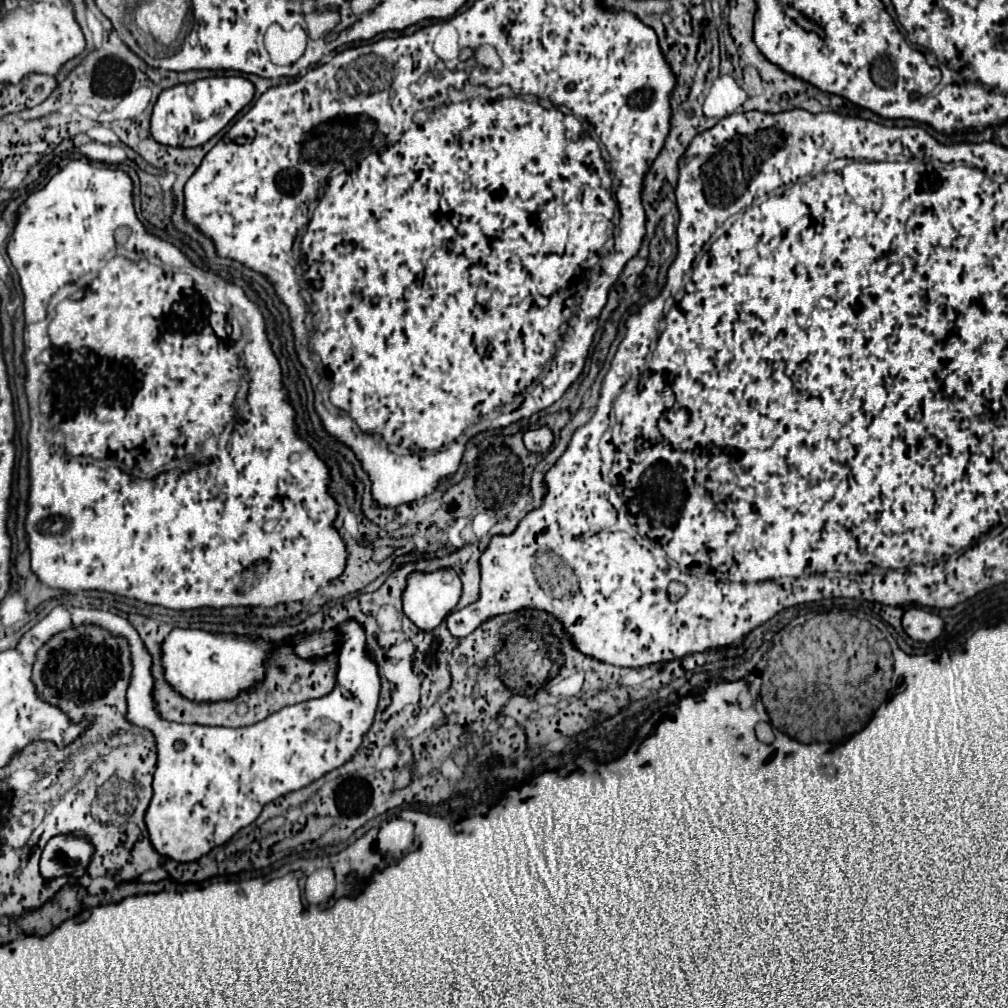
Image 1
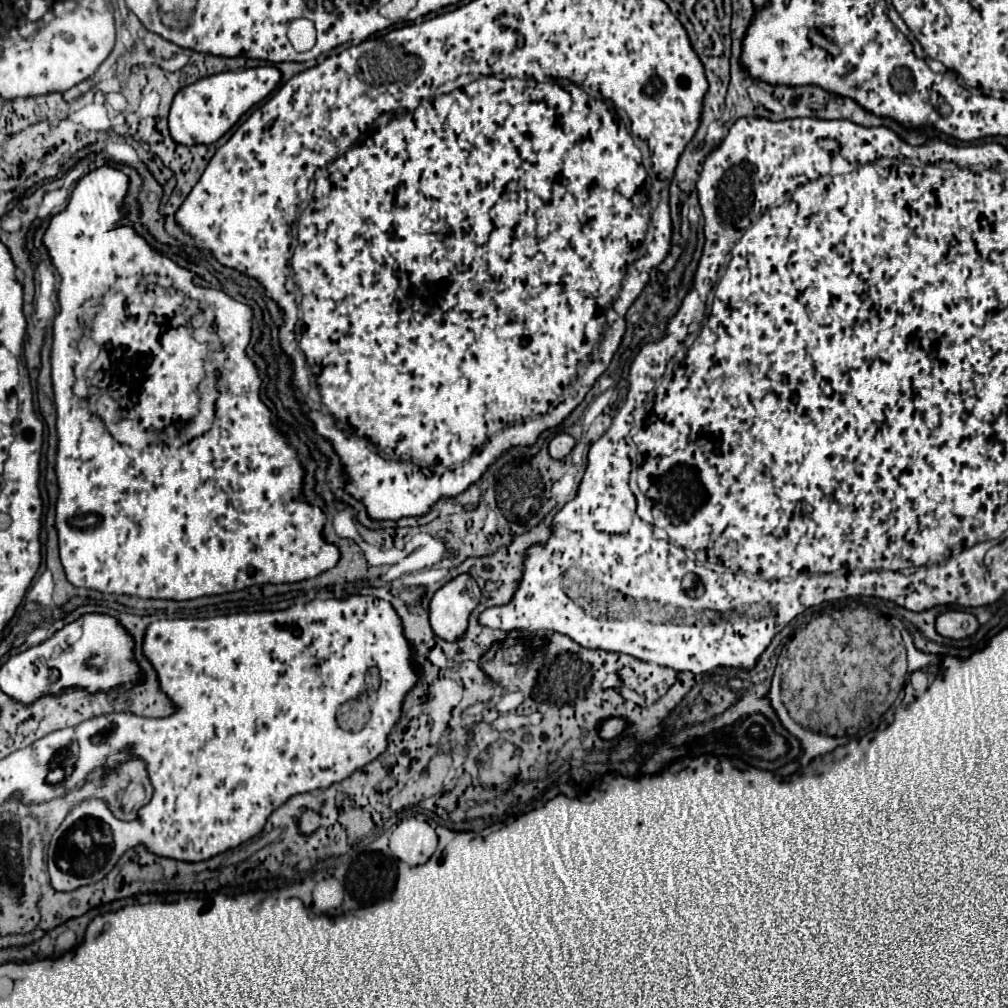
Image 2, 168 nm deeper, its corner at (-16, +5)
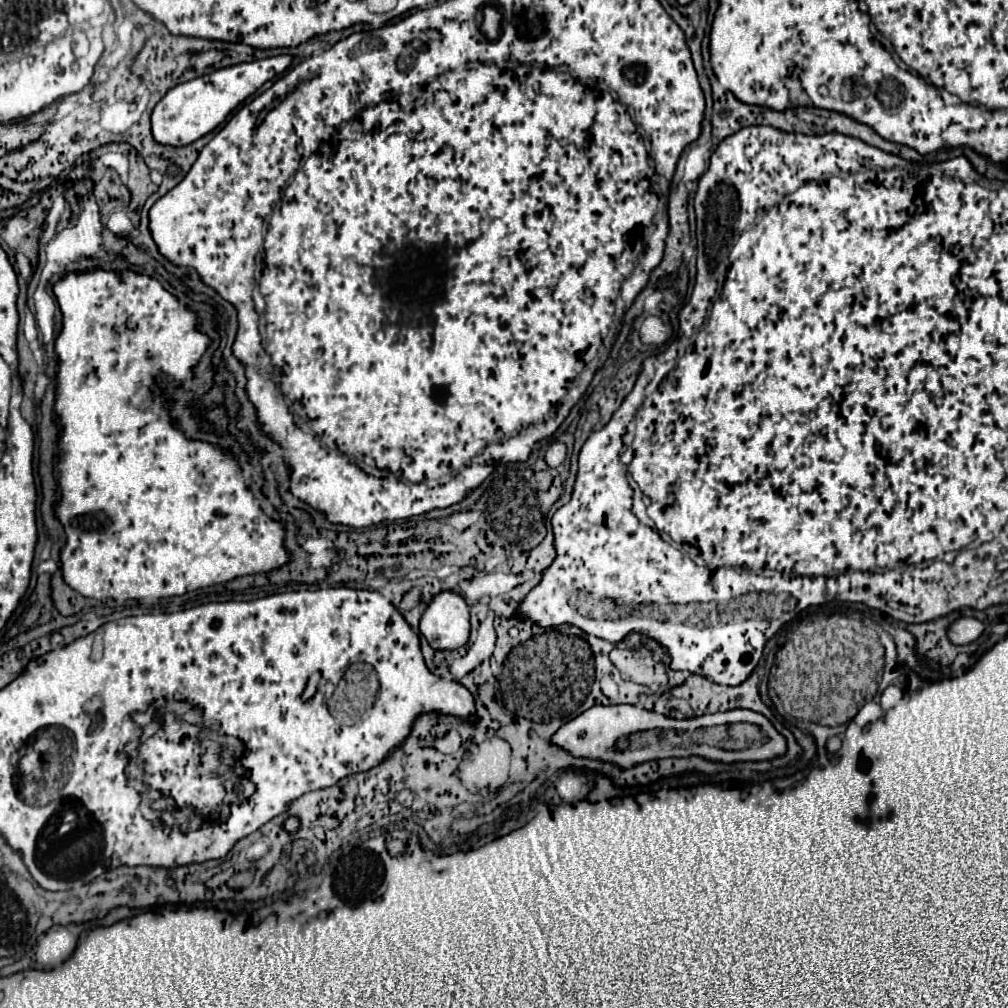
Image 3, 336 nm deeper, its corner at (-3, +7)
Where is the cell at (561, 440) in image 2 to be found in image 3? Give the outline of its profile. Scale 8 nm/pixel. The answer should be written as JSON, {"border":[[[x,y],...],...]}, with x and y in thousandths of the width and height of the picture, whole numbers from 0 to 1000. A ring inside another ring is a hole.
{"border":[[[551,438],[551,439],[545,441],[545,445],[543,445],[543,449],[541,449],[541,459],[543,459],[545,463],[555,463],[555,461],[561,457],[561,449],[563,449],[561,439]]]}

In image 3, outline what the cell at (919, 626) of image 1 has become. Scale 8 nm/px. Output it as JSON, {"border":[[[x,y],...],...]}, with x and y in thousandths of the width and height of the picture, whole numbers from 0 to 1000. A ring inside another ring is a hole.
{"border":[[[951,612],[939,622],[939,632],[947,640],[959,640],[967,636],[975,626],[975,618],[967,612]]]}

